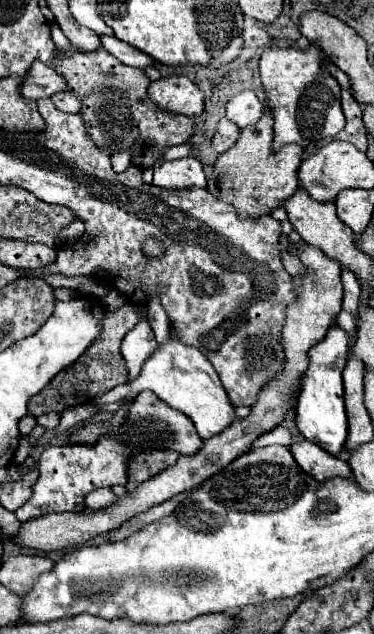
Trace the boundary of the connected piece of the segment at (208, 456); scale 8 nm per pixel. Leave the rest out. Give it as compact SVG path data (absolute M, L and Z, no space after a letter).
M303 245L299 259L303 263L305 273L299 275L299 287L295 299L289 303L285 311L285 325L283 325L283 351L285 361L281 371L277 371L259 391L255 405L251 407L249 417L235 419L229 427L225 427L221 433L209 437L203 441L203 447L193 455L181 455L175 465L163 469L159 475L153 475L151 479L143 481L133 493L125 493L123 497L117 497L115 503L109 507L103 507L101 511L91 513L59 513L59 515L43 515L39 519L31 519L23 523L21 535L17 535L17 543L31 549L43 549L43 551L59 551L73 545L81 545L89 541L95 535L109 533L113 529L119 529L125 521L133 519L135 515L149 511L151 507L179 495L185 491L191 491L201 481L209 479L217 471L225 469L233 459L247 453L249 447L257 437L261 437L267 431L273 431L273 427L281 425L287 411L291 411L289 401L295 401L301 389L301 379L309 367L307 351L319 343L327 331L335 325L335 317L341 311L341 299L343 299L343 287L341 287L341 263L335 259L329 259L323 251L319 251L313 245Z

